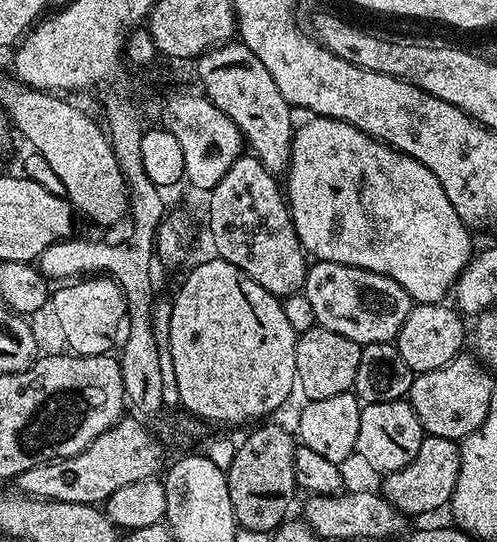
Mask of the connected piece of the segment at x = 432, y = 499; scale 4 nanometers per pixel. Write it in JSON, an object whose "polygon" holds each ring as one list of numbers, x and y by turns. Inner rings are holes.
{"polygon":[[424,435,421,450,417,450,417,458,413,458,409,466,396,472,388,472,382,477,381,495,408,518,423,516,426,512,437,511,438,508,446,509,453,498,460,470,461,454,456,441]]}

